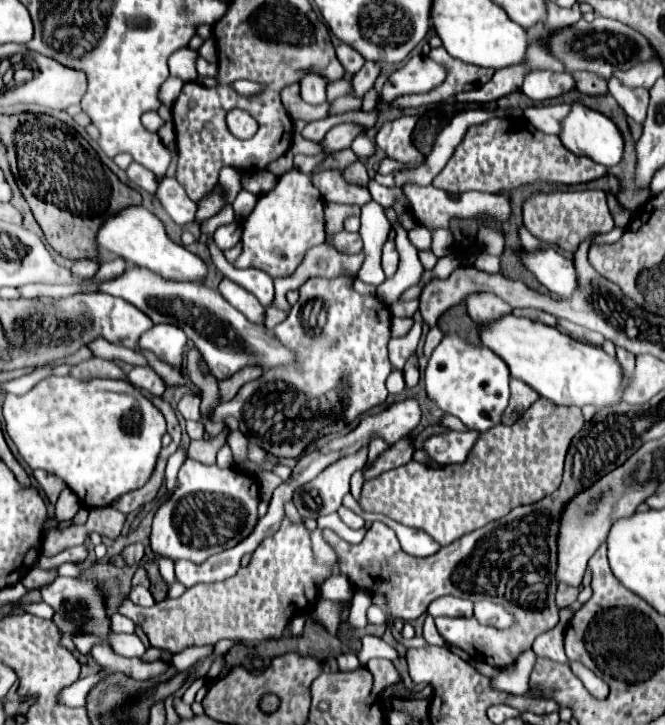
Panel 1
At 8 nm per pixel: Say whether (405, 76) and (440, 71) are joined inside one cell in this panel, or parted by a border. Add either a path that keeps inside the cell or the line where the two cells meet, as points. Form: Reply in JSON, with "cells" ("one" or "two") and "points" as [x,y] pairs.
{"cells":"one","points":[[420,84]]}

